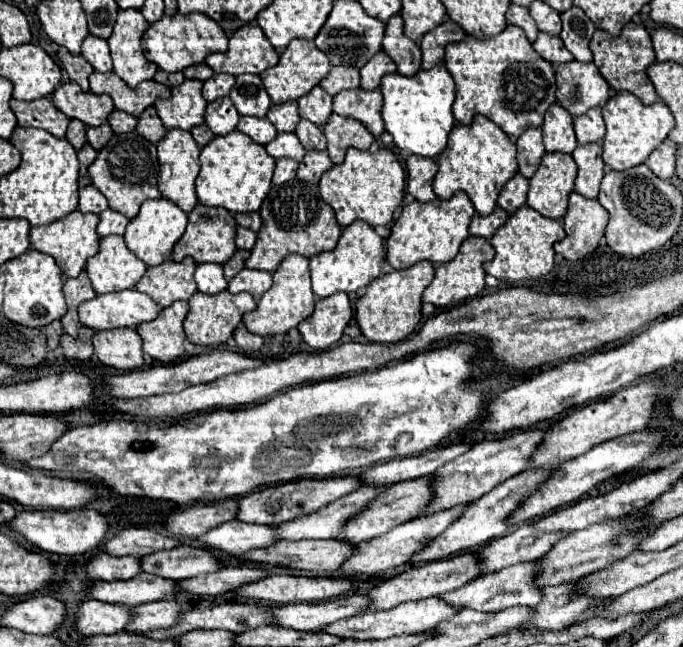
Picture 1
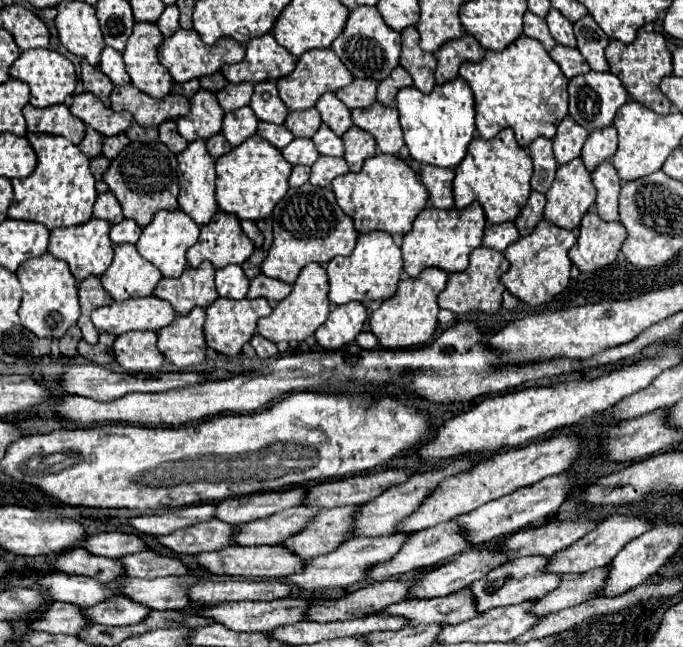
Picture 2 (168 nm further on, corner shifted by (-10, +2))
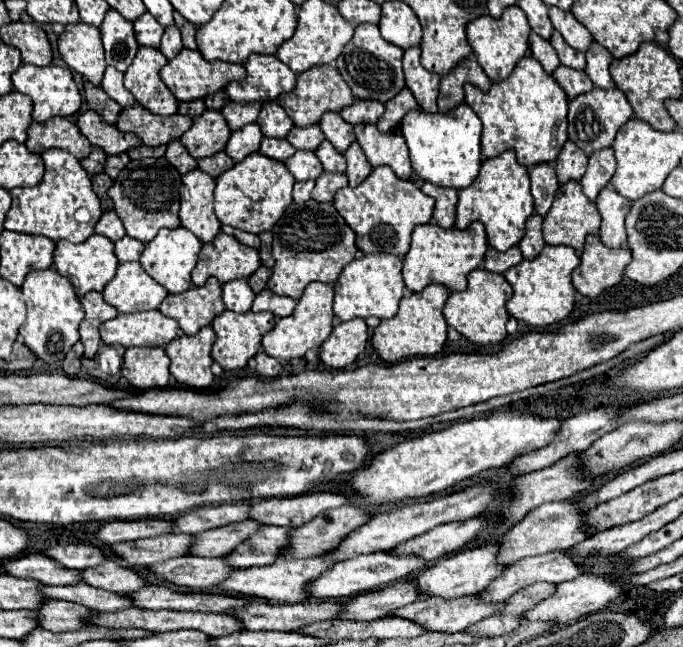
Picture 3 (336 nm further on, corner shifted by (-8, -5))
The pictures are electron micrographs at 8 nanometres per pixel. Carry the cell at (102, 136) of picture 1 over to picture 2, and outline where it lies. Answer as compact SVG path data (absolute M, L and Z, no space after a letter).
M118 133L116 137L104 137L104 149L102 149L104 157L114 159L122 151L122 147L128 145L128 141L130 139L126 137L126 133Z

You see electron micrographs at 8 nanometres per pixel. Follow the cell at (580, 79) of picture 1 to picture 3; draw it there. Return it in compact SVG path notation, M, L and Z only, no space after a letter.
M594 88L588 94L578 96L576 100L570 100L570 110L568 110L568 134L570 140L588 156L592 152L610 148L616 132L632 118L632 106L628 102L628 98L624 96L622 90L612 88L612 90L602 90L602 88Z

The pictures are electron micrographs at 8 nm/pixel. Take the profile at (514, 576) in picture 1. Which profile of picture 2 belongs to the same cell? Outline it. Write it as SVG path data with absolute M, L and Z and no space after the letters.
M468 587L436 599L432 597L422 601L400 601L386 607L382 613L402 615L410 619L412 625L420 625L420 623L456 625L480 615L476 613L476 601L472 603L472 593L468 593Z

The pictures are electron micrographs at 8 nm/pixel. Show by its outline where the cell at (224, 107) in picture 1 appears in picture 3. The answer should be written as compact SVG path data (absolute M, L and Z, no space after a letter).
M246 124L238 132L232 132L232 136L226 144L226 154L234 162L242 162L246 156L258 152L260 142L262 142L262 132L260 132L258 124Z

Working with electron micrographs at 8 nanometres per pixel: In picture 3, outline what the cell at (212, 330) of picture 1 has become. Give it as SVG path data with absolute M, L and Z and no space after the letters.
M230 310L222 312L220 316L214 318L212 328L216 332L216 342L212 346L212 358L224 368L224 370L240 370L248 364L250 358L256 356L256 352L262 346L262 336L270 332L274 326L274 316L270 312L246 312L246 314L234 314Z

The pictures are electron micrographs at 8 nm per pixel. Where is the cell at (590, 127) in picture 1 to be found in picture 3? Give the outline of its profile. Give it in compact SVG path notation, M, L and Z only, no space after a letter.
M604 148L600 152L594 152L590 156L590 162L588 162L588 170L582 178L582 192L588 200L596 200L598 192L608 186L612 174L614 174L614 168L616 168L616 158L614 158L614 150L612 148Z

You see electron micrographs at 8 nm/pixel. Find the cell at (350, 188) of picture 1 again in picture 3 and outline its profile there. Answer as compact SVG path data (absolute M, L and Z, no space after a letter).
M378 166L356 188L342 188L334 196L338 214L356 234L356 246L364 254L386 252L404 256L410 250L410 234L418 224L428 224L434 212L434 200L416 188L410 180L398 180L388 166Z

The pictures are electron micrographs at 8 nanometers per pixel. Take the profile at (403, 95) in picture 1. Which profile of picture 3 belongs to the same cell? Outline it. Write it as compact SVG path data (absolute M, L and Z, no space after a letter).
M460 104L444 114L442 112L428 114L422 110L408 112L402 120L400 132L408 144L412 168L422 180L456 190L468 188L476 180L482 162L480 152L482 124L468 104Z

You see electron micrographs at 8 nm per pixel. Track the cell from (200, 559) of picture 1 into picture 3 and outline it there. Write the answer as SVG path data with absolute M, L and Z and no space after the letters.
M108 558L106 564L98 564L94 568L84 568L82 582L90 584L94 588L114 592L114 594L128 594L128 592L134 592L134 590L146 586L146 582L134 570L118 566L118 562L114 558Z

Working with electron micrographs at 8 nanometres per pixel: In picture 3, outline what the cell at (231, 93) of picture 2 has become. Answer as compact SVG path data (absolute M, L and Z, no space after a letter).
M228 102L224 108L222 108L222 116L226 118L230 130L238 130L250 122L256 122L258 118L258 112L260 112L260 104L254 102L254 104L238 104L238 102Z

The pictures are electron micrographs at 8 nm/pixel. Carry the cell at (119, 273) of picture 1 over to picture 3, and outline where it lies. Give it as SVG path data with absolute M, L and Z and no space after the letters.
M124 262L116 276L104 288L104 300L122 314L156 310L168 296L168 290L152 280L140 262Z

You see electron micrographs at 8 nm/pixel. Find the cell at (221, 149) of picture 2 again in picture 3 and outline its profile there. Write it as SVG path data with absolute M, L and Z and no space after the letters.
M218 152L216 156L210 156L210 158L202 158L198 162L198 168L206 174L210 174L212 178L218 178L222 172L230 170L234 166L234 160L226 154L226 152Z

